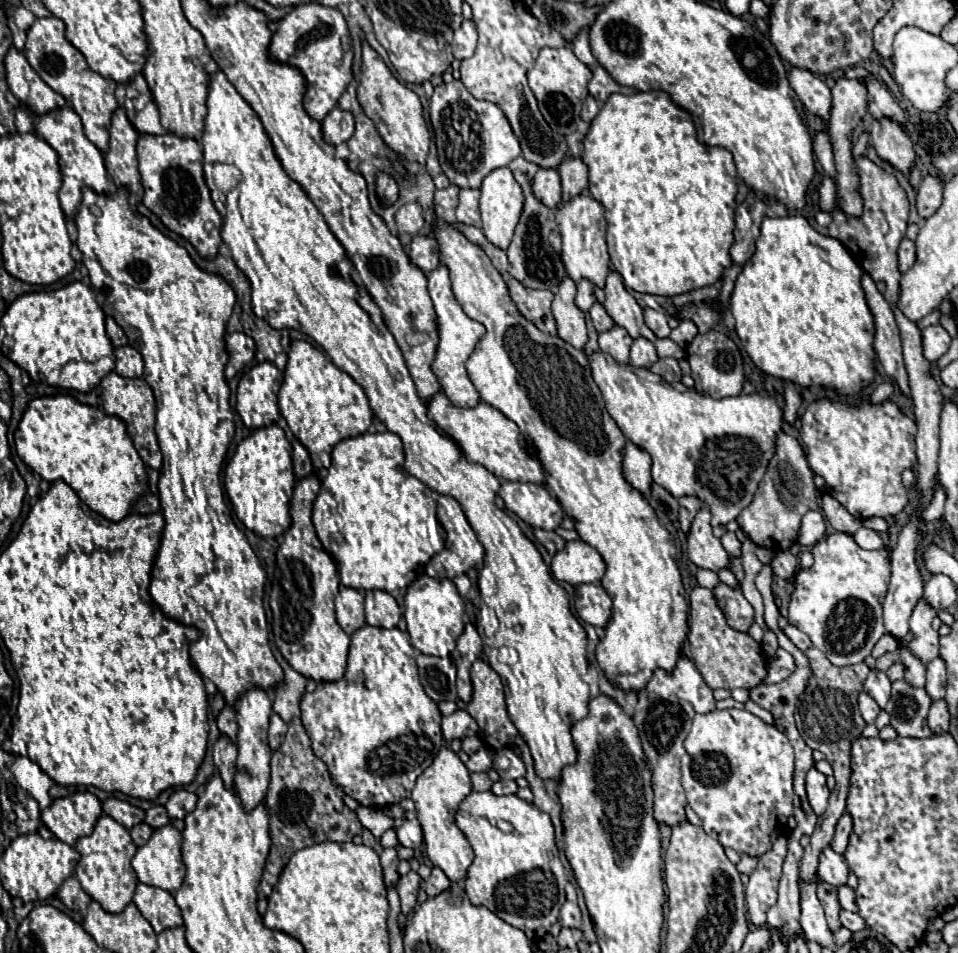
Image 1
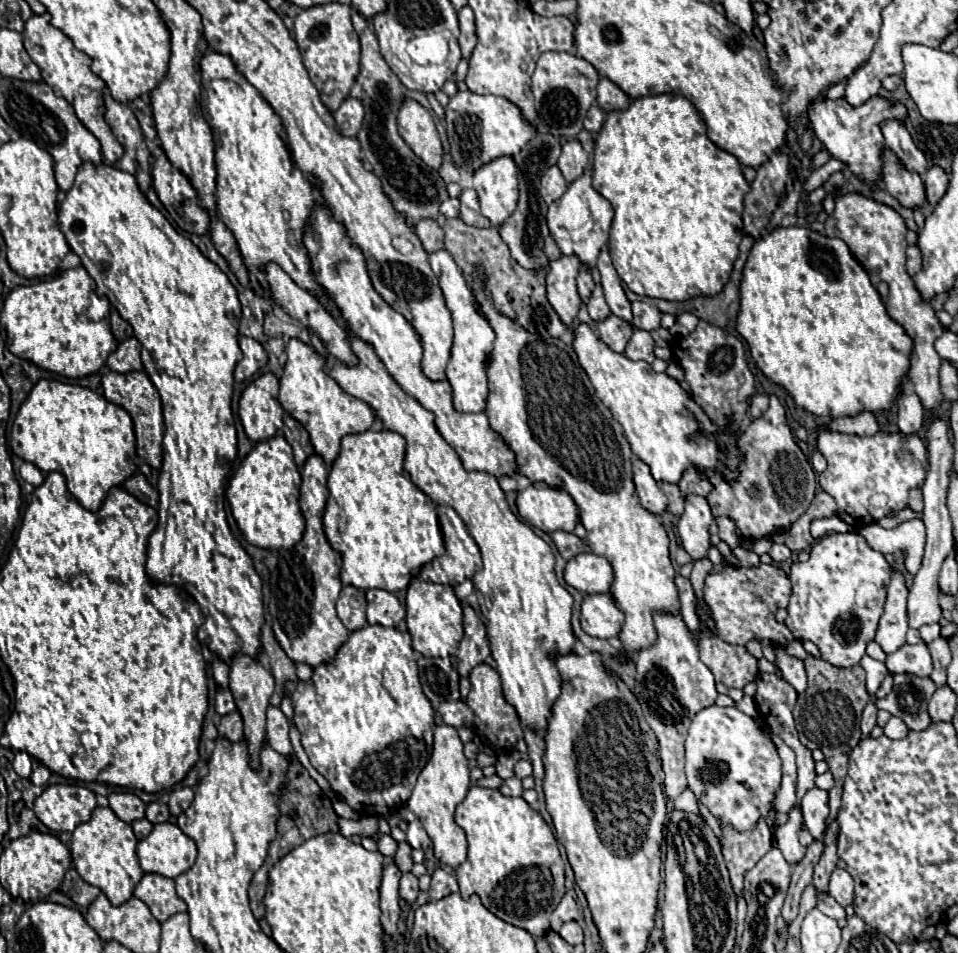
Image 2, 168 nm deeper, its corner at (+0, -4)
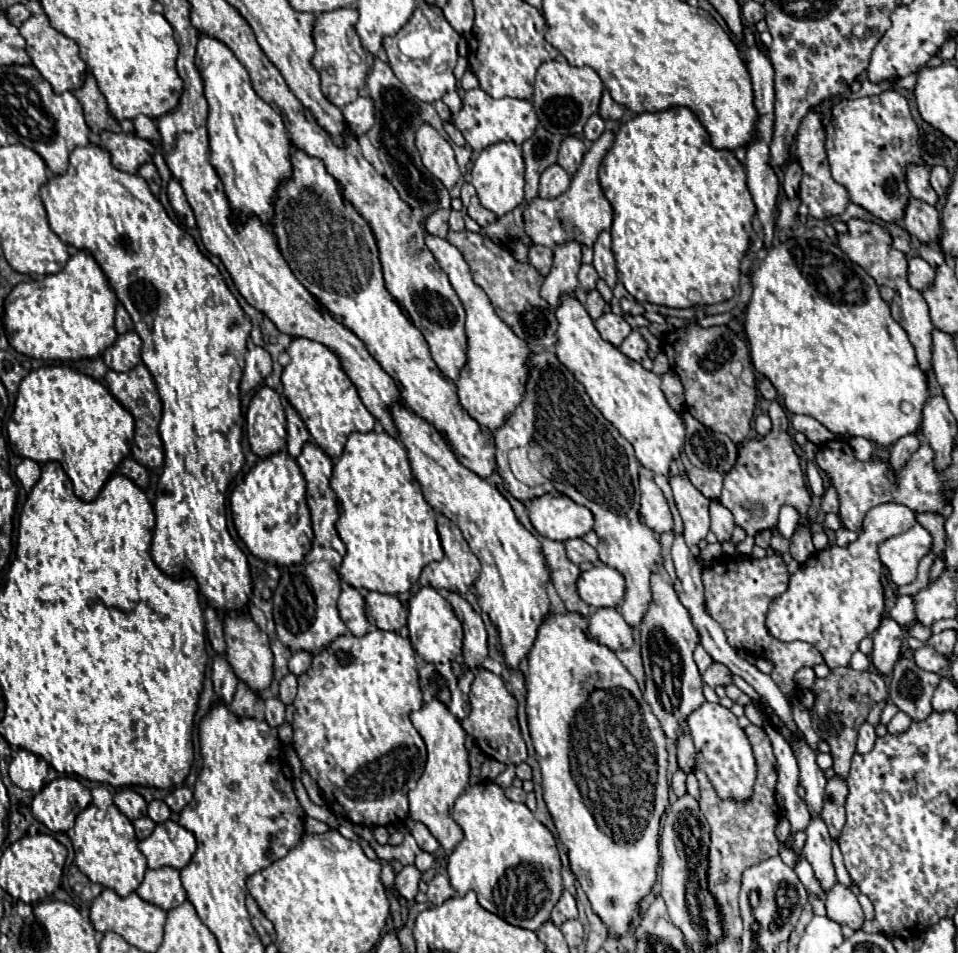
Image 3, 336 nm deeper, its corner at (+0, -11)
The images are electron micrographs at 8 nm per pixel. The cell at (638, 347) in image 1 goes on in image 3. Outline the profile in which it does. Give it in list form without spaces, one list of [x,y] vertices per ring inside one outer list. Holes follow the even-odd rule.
[[[632,331],[632,333],[622,341],[620,351],[622,351],[626,357],[634,359],[634,361],[642,361],[642,359],[646,357],[646,353],[648,353],[648,343],[644,341],[644,337],[642,337],[638,331]]]

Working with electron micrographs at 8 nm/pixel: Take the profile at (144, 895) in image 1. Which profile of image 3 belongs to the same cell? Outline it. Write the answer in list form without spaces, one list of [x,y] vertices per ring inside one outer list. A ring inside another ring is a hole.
[[[160,867],[160,869],[148,869],[144,875],[144,881],[136,889],[136,893],[164,911],[170,911],[184,903],[184,887],[180,883],[180,871],[174,867]]]

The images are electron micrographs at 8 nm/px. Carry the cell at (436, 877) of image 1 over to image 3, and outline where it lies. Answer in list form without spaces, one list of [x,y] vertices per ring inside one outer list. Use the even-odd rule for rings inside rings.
[[[436,875],[436,877],[428,883],[428,891],[426,891],[426,895],[428,895],[428,899],[430,899],[434,905],[442,905],[446,899],[454,897],[456,891],[452,889],[448,877],[444,877],[444,875]]]

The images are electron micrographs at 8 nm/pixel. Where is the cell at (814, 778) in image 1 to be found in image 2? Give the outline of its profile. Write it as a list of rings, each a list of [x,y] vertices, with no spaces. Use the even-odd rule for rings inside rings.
[[[814,786],[804,794],[800,806],[802,806],[802,816],[804,816],[804,826],[816,840],[822,840],[824,828],[826,828],[824,822],[828,816],[828,792]]]

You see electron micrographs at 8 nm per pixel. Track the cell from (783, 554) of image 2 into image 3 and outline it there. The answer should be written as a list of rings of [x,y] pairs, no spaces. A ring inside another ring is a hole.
[[[774,529],[774,531],[772,531],[772,549],[774,549],[776,553],[786,553],[786,551],[788,551],[788,545],[790,545],[790,539],[782,537],[782,535],[778,533],[778,529]]]

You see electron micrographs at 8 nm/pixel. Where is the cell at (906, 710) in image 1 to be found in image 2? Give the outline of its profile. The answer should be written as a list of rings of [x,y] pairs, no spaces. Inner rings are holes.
[[[896,674],[892,692],[882,700],[874,700],[874,704],[882,710],[888,710],[892,716],[900,716],[900,720],[904,720],[910,730],[922,732],[930,724],[926,706],[934,690],[936,686],[930,678]]]

